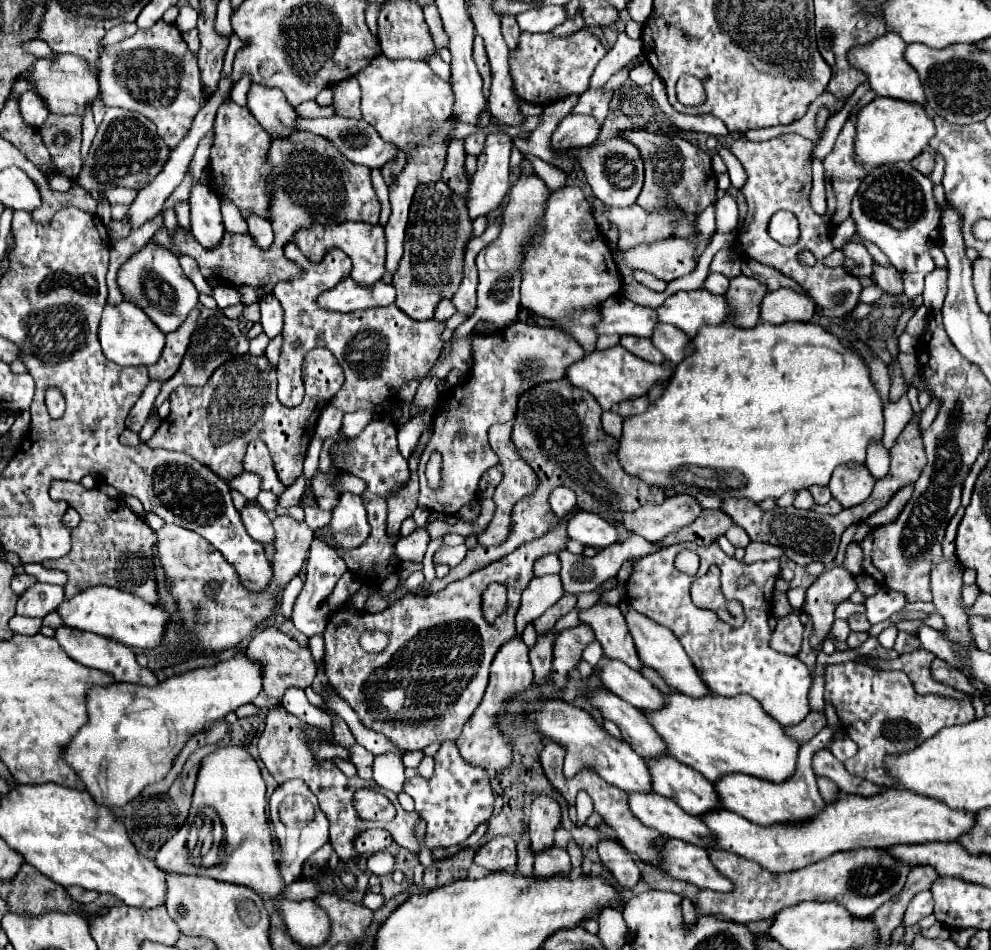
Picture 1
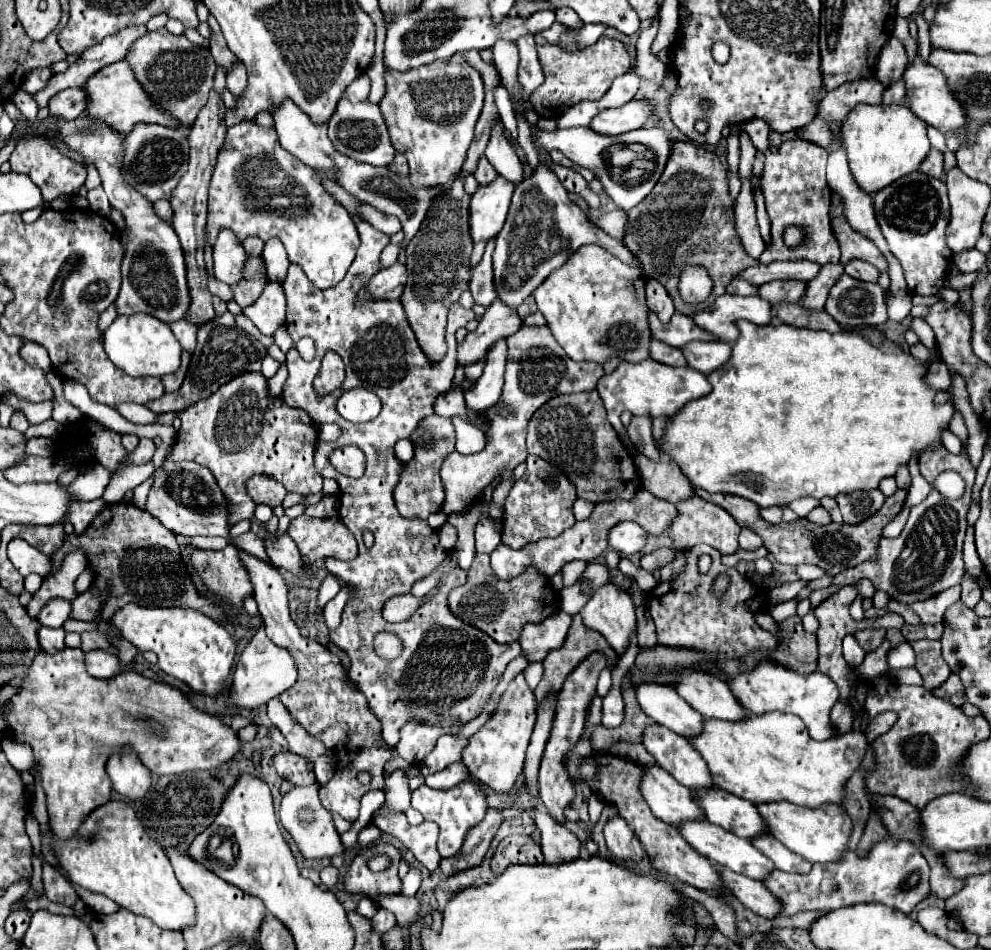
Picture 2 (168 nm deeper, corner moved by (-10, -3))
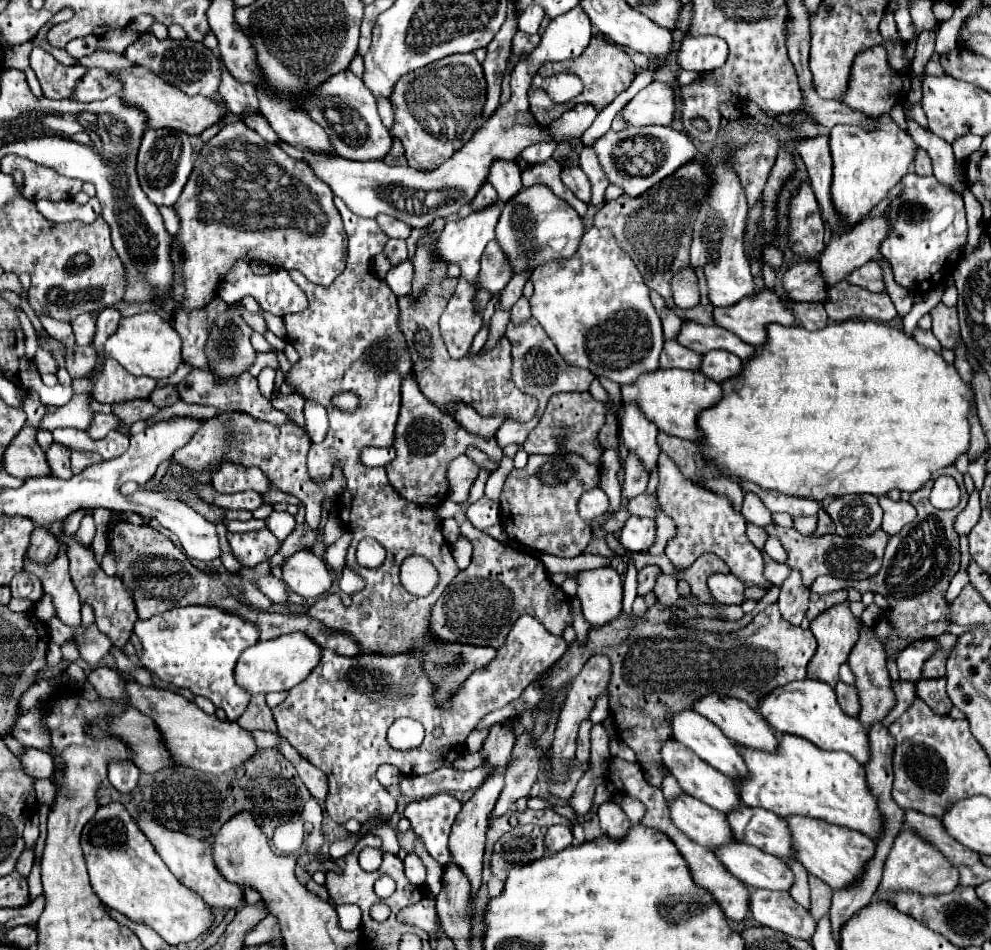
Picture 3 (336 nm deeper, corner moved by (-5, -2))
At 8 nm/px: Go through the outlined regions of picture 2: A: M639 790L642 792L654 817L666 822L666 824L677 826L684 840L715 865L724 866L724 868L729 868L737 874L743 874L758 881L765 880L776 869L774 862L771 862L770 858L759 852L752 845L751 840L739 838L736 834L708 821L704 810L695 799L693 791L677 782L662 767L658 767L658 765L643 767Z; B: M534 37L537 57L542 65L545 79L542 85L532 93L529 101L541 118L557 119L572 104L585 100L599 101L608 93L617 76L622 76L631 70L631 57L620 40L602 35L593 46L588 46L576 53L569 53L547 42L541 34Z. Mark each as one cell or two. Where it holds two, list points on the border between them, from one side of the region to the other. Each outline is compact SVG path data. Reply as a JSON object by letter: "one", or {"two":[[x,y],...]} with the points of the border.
{"A":{"two":[[706,820],[686,821],[678,827]]},"B":"one"}

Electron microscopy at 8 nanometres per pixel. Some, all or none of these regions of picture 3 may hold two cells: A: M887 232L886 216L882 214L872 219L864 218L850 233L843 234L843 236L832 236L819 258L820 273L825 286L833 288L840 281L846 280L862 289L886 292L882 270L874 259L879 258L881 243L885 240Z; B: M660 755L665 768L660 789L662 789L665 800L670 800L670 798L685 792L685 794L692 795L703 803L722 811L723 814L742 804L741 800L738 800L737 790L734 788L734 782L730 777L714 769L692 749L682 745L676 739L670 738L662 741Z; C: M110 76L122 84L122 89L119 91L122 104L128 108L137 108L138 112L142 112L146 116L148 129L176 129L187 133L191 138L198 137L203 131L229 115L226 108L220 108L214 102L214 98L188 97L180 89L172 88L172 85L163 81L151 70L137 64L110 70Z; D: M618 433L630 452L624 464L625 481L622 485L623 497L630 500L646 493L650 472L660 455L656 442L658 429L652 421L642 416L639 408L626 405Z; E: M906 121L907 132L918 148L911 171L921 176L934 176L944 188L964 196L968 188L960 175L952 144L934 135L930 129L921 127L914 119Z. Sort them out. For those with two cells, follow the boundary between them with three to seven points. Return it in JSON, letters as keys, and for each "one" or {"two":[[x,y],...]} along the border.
{"A":{"two":[[873,260],[870,259],[858,265],[846,279]]},"B":{"two":[[665,771],[676,780],[684,791]]},"C":"one","D":{"two":[[630,452],[634,452],[650,471]]},"E":{"two":[[918,148],[921,147],[928,155],[934,175]]}}

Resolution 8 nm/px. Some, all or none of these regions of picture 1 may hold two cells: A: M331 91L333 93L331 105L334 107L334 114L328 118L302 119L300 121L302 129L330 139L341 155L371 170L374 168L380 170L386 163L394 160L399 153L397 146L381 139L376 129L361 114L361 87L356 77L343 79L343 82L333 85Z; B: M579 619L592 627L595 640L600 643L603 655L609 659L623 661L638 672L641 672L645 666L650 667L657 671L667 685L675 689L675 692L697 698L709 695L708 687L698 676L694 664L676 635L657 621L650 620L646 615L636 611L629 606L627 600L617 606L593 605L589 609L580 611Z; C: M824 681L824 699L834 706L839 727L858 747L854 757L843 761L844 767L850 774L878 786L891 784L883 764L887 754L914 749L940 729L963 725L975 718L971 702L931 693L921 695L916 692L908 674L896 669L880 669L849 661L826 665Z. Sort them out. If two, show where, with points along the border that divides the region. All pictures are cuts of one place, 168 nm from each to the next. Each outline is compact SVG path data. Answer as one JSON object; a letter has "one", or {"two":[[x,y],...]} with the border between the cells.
{"A":{"two":[[333,115],[354,119],[362,118]]},"B":{"two":[[618,606],[632,639],[635,653],[644,666]]},"C":"one"}

